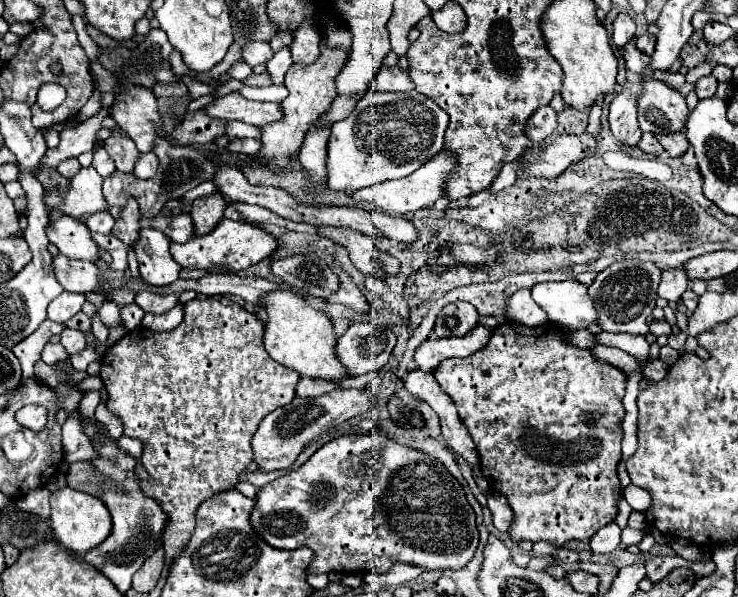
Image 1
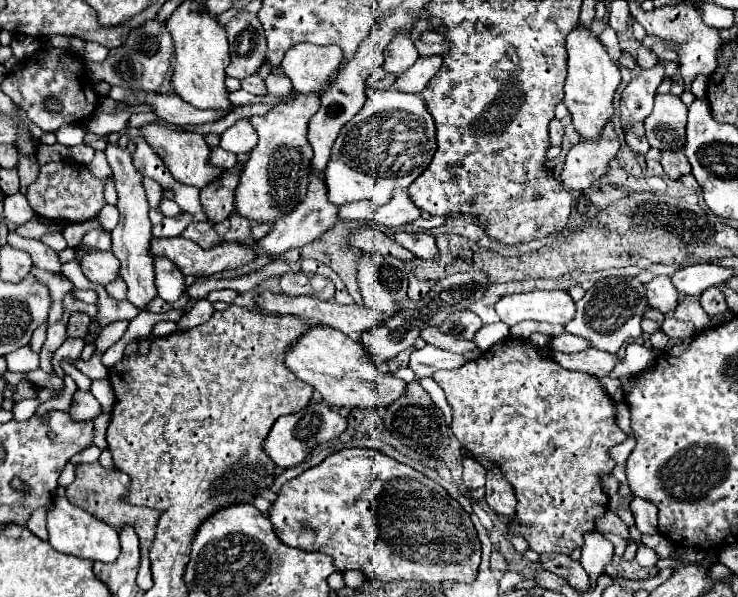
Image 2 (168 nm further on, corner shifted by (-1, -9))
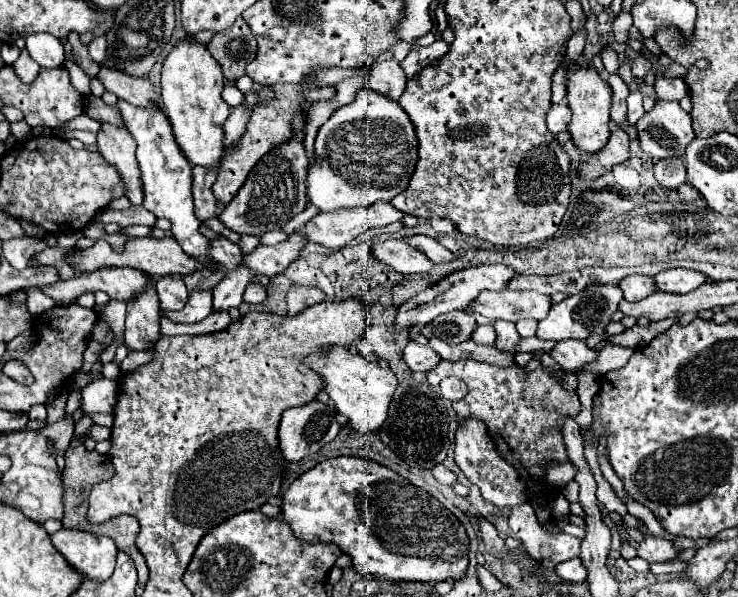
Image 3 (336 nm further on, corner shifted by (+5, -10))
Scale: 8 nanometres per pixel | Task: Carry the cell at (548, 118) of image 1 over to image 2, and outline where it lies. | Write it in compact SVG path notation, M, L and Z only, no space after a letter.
M554 118L550 122L550 142L552 142L552 146L560 146L562 136L564 136L564 126L562 126L562 122L558 118Z

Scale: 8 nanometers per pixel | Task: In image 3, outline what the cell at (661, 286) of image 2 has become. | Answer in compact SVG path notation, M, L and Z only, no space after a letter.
M630 275L630 277L620 281L620 287L624 291L626 301L642 301L656 291L654 279L644 277L644 275Z

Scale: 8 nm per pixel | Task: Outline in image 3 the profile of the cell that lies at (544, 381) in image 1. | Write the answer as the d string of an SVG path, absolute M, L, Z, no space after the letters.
M474 359L440 361L438 367L428 373L428 383L440 385L440 381L450 375L462 379L468 385L468 395L462 401L452 403L456 421L462 423L464 419L476 417L486 425L492 441L496 443L498 455L518 469L518 479L526 483L530 499L554 501L558 495L562 495L558 489L548 485L544 477L550 463L570 461L562 427L568 417L574 419L582 411L578 393L568 391L562 385L562 379L546 367L538 367L532 373L526 373L520 365L498 367Z

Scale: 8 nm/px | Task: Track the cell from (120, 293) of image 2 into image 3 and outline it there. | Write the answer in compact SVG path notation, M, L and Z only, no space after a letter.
M110 299L108 305L102 309L100 313L102 321L108 323L108 327L114 331L114 341L122 337L124 333L124 317L126 317L126 303L118 301L118 299Z

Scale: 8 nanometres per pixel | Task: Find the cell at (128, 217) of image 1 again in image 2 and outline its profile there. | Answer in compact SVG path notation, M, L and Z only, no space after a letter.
M108 140L104 150L108 164L112 168L112 178L116 182L118 190L118 210L120 210L120 222L110 232L112 234L112 252L120 260L120 274L122 280L128 286L128 300L140 308L146 310L146 306L156 298L156 286L154 286L154 260L148 254L150 240L152 240L152 224L148 218L148 200L142 186L142 174L132 162L132 154L128 148L122 148L118 142Z

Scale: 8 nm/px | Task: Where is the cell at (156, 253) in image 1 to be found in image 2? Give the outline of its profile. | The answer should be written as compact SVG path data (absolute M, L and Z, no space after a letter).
M156 258L154 268L156 268L158 296L166 302L176 302L186 292L184 276L176 268L176 264L172 264L168 258Z

